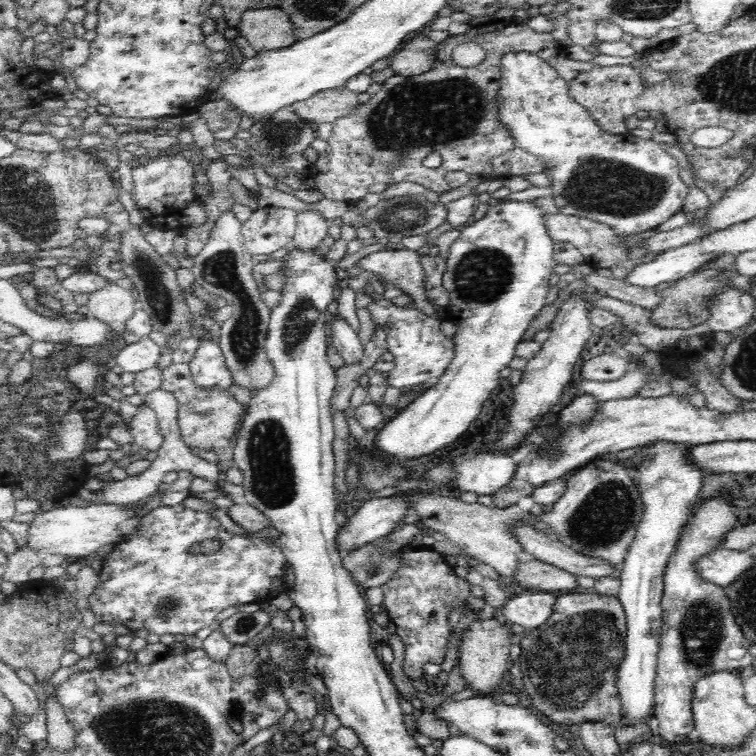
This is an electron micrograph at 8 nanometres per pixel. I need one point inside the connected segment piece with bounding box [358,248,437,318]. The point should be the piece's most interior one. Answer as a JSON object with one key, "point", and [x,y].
{"point":[400,268]}

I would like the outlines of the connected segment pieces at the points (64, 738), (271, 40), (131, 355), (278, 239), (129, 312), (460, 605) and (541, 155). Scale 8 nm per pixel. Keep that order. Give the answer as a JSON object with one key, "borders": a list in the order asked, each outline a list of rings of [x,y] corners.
{"borders":[[[[52,692],[45,700],[47,738],[54,748],[60,751],[71,750],[73,746],[72,728],[67,724],[63,708],[59,708],[55,699],[56,692]]],[[[278,7],[244,10],[234,29],[257,50],[282,50],[296,42],[292,23]]],[[[146,336],[135,344],[127,345],[114,358],[114,364],[118,364],[124,372],[142,372],[147,368],[156,366],[160,358],[160,348]]],[[[277,207],[254,211],[241,228],[249,253],[272,254],[293,243],[296,214],[292,209]]],[[[108,280],[101,289],[90,292],[86,306],[88,316],[110,324],[124,325],[135,313],[138,304],[130,290]]],[[[432,548],[404,549],[400,556],[400,568],[396,570],[394,576],[384,584],[381,589],[384,592],[384,607],[388,613],[390,622],[396,628],[396,634],[400,636],[404,644],[403,672],[414,680],[424,677],[424,664],[433,662],[442,664],[444,654],[446,654],[449,639],[449,614],[454,609],[463,609],[467,606],[466,599],[471,595],[473,586],[465,579],[458,577],[454,568],[445,561],[445,556],[440,552],[435,552]]],[[[512,51],[502,58],[501,70],[496,94],[498,121],[518,149],[535,156],[543,164],[544,174],[550,178],[550,194],[560,214],[599,222],[611,228],[616,236],[632,236],[656,230],[683,210],[690,189],[680,178],[678,160],[667,153],[662,144],[634,137],[630,132],[609,134],[604,131],[592,113],[571,96],[568,82],[541,56]]]]}

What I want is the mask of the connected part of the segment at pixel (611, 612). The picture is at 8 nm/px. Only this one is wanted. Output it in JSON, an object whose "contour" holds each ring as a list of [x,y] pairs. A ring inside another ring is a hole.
{"contour":[[[565,593],[557,597],[550,618],[534,630],[519,636],[521,653],[516,662],[521,666],[529,707],[536,708],[536,712],[546,723],[560,724],[575,734],[580,733],[580,724],[584,722],[622,726],[620,722],[624,720],[624,716],[617,675],[624,660],[626,633],[626,614],[618,598],[598,593]]]}

